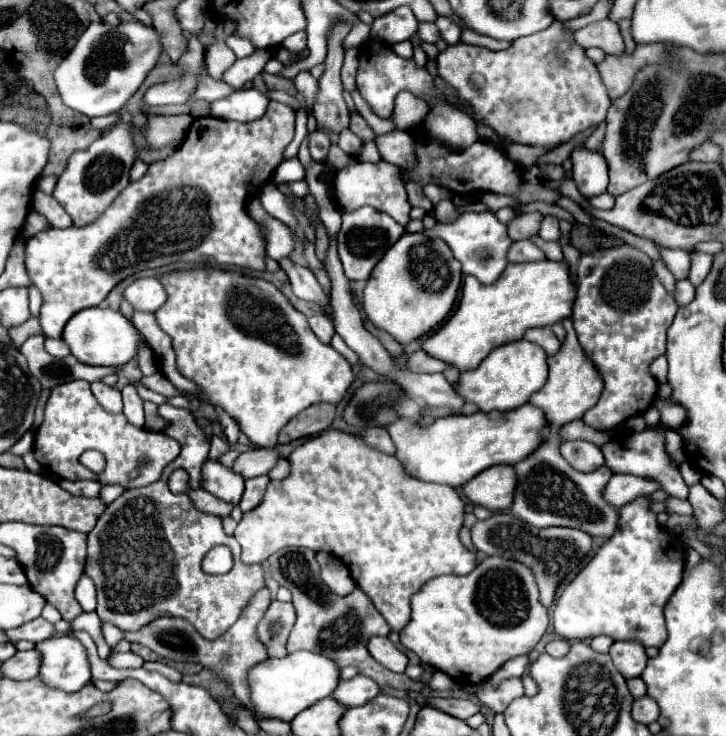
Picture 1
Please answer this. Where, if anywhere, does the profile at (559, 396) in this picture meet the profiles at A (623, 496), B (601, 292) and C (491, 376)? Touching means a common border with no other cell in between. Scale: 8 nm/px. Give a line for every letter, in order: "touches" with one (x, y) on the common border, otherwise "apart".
A: apart
B: touches (591, 362)
C: touches (545, 379)

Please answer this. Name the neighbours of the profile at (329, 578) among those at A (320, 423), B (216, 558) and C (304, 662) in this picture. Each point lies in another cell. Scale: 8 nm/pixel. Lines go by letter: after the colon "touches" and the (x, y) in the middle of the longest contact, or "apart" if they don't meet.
A: apart
B: apart
C: apart

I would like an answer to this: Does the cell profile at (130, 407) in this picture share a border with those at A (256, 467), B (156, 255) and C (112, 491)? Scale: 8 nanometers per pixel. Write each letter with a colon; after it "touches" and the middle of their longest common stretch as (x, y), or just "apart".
A: apart
B: apart
C: apart

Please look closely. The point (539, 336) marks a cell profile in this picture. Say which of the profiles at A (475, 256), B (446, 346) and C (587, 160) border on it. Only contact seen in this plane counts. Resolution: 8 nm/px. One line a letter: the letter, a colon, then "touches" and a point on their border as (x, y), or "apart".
A: apart
B: touches (534, 327)
C: apart

